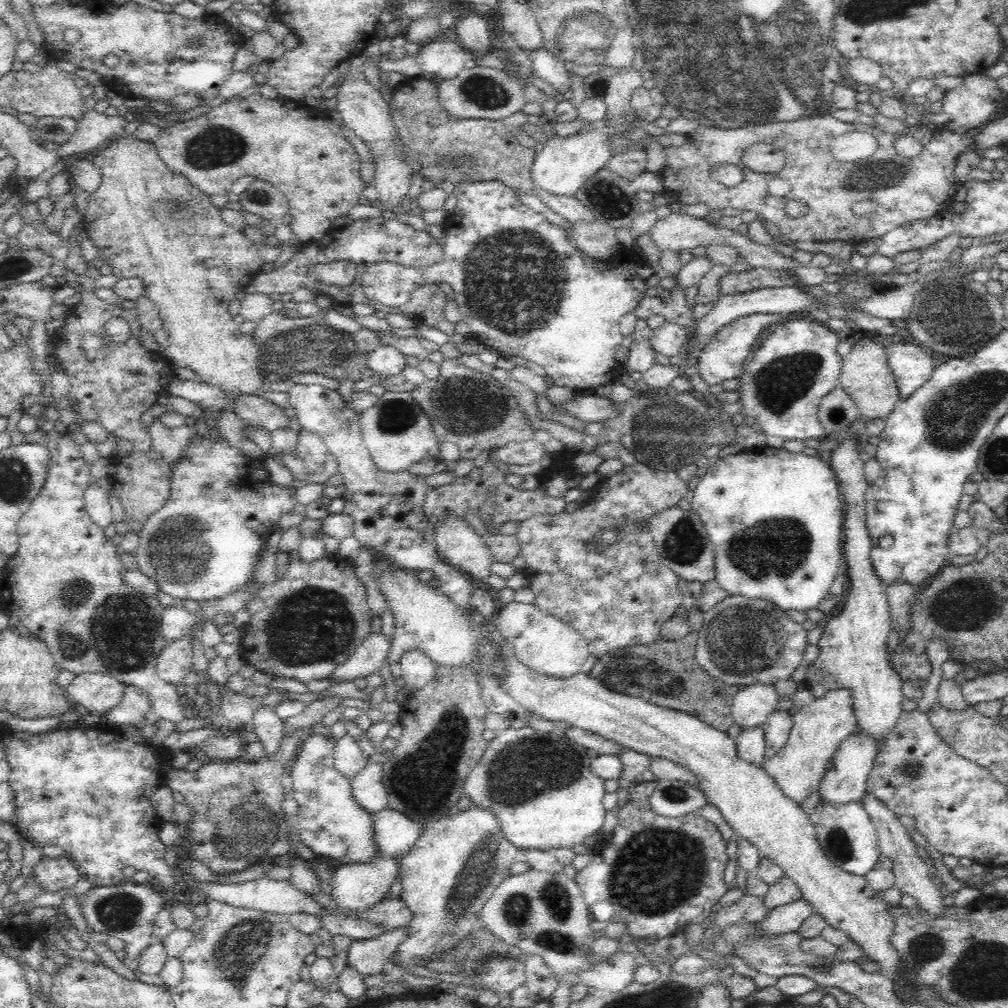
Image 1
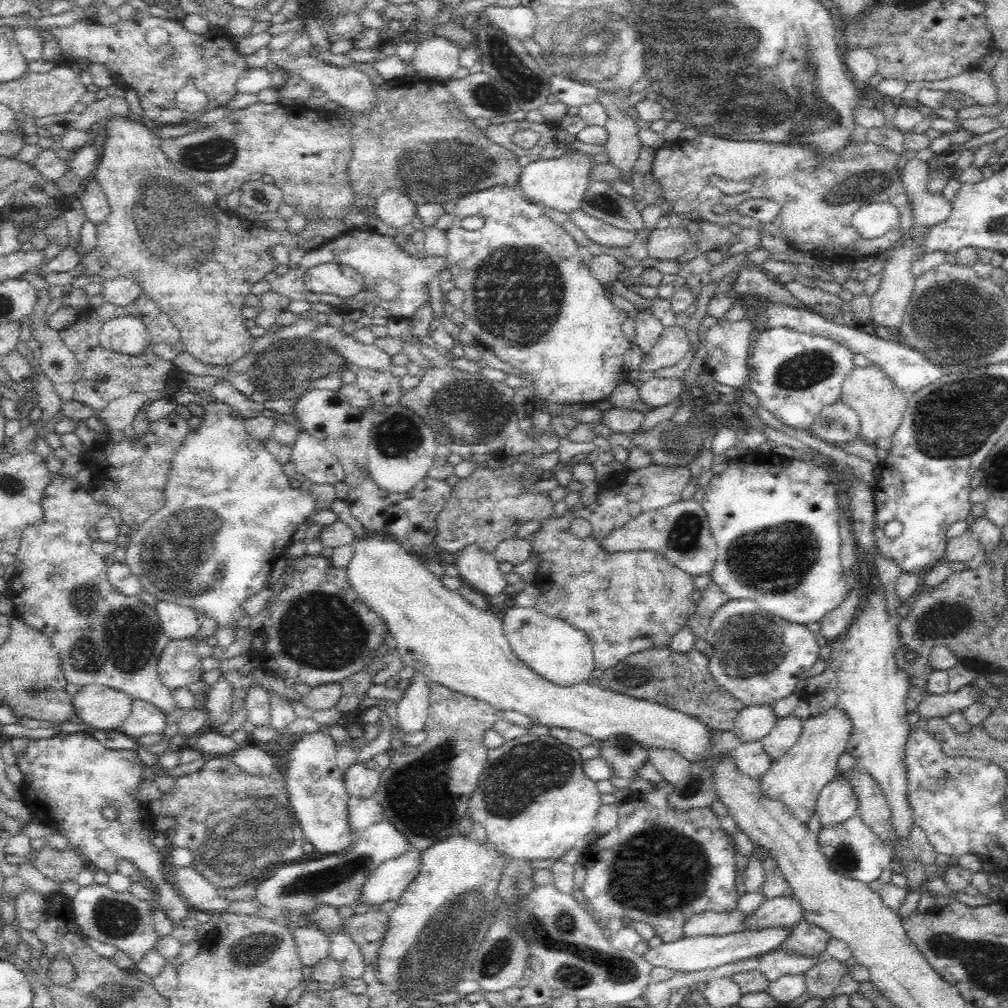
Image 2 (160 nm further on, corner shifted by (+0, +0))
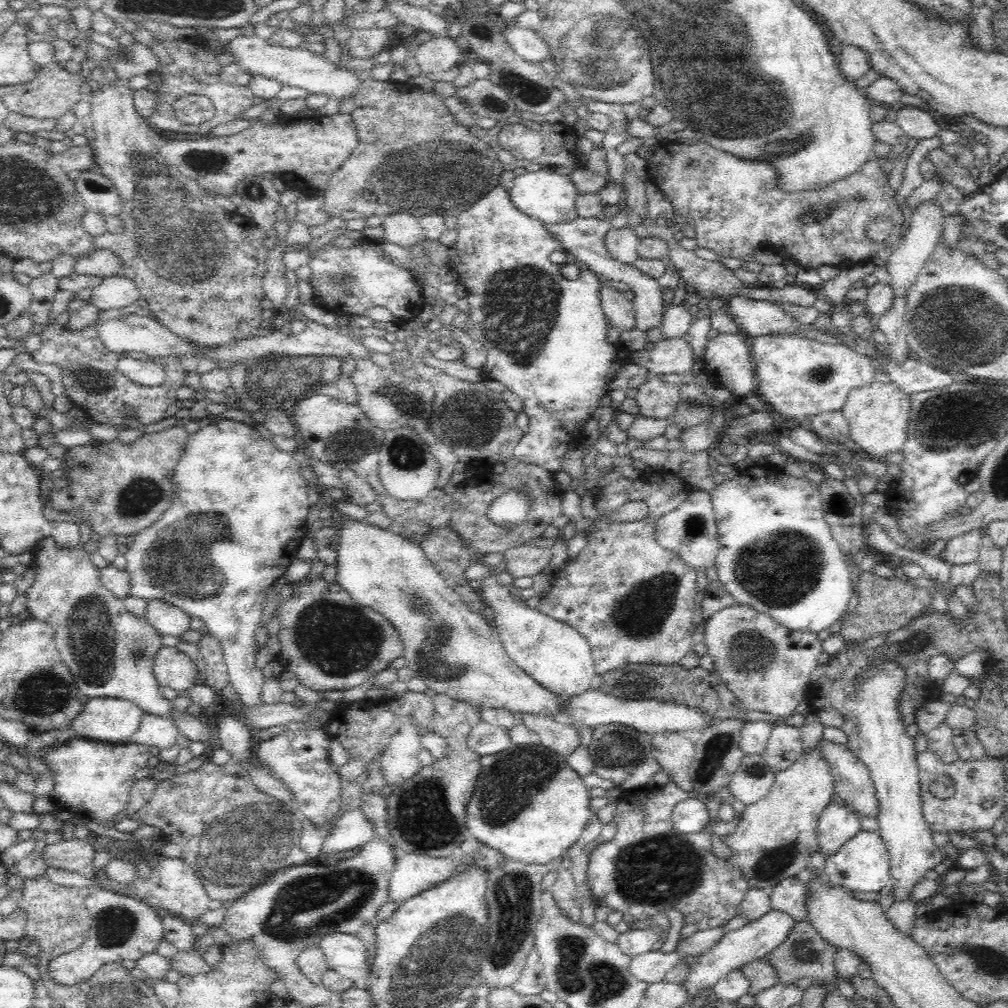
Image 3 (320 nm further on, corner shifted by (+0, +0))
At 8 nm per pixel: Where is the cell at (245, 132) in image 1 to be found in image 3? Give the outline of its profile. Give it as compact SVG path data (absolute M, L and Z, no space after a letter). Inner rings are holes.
M335 113L332 118L328 118L328 126L316 122L306 122L306 124L274 124L266 126L264 122L256 122L252 128L242 130L232 136L222 136L222 138L212 138L212 140L174 140L168 142L159 152L162 163L168 169L189 180L196 181L202 189L214 193L216 196L227 197L235 192L236 186L247 177L262 176L268 172L282 178L288 176L288 182L284 182L287 189L302 190L312 192L312 190L325 190L331 177L345 164L345 161L352 156L354 150L360 145L360 137L357 136L357 124L351 114Z

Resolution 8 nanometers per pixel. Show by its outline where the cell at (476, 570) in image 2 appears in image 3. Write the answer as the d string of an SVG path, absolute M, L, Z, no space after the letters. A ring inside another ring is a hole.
M493 574L483 580L480 595L495 613L493 622L500 643L507 656L538 685L555 696L568 700L582 696L591 690L591 682L597 676L588 642L569 624L545 616L537 608L530 609L524 602L508 593Z

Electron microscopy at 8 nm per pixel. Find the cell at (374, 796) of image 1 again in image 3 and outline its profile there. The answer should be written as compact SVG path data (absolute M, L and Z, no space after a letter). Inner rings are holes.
M360 808L343 814L322 842L315 862L333 862L344 855L360 850L374 837L372 823Z

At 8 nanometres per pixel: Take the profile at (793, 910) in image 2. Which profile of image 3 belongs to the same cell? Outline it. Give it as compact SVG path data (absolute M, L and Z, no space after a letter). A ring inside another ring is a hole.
M772 909L766 913L760 920L748 923L739 930L726 933L710 950L707 950L702 956L697 958L696 962L691 964L691 971L688 978L680 985L684 985L687 1000L693 1000L702 992L710 991L721 981L726 978L727 974L741 970L749 962L764 959L775 948L782 944L792 928L794 921L790 916Z

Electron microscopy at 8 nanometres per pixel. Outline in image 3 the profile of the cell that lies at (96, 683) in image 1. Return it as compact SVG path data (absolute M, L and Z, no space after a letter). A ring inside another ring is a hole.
M93 697L69 727L86 739L127 745L133 742L133 734L139 729L142 715L140 708L131 701Z

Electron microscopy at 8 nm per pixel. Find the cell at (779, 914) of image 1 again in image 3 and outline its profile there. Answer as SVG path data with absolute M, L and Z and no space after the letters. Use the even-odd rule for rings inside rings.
M650 951L630 959L629 969L632 975L647 985L659 983L665 980L665 976L681 961L690 965L696 962L696 957L688 959L680 958L678 952L662 953Z

